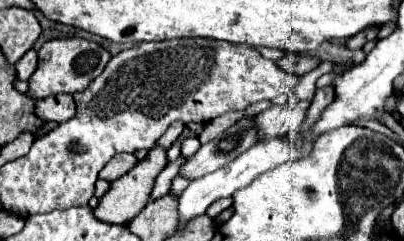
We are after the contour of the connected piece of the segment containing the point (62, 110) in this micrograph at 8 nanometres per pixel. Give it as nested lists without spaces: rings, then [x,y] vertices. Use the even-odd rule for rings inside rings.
[[[47,96],[47,100],[37,100],[35,116],[39,116],[45,122],[67,122],[75,116],[73,96]]]

